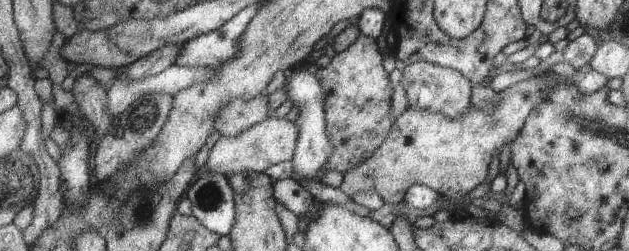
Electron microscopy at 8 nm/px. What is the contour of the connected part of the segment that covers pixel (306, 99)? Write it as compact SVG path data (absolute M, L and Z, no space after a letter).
M311 63L293 68L287 73L287 81L284 85L287 98L299 109L298 117L294 123L299 127L300 133L292 159L294 171L292 178L298 181L300 181L300 177L315 180L317 173L322 171L323 165L327 163L331 153L335 149L335 145L332 143L327 129L327 93L324 91L322 82L319 80L318 73L312 73L309 68L310 66Z

